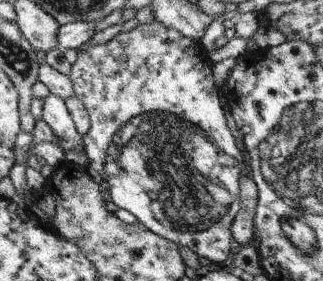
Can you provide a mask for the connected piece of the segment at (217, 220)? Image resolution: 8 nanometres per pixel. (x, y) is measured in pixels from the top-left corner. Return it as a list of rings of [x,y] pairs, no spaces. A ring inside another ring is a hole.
[[[154,20],[148,24],[137,24],[130,31],[118,32],[107,42],[101,44],[86,44],[85,47],[76,49],[76,60],[71,64],[70,78],[73,95],[82,102],[89,117],[88,131],[81,136],[83,153],[87,157],[85,168],[93,169],[103,181],[103,193],[105,198],[114,205],[126,209],[136,217],[146,229],[155,234],[167,238],[168,241],[188,247],[196,253],[198,258],[204,258],[213,264],[225,265],[229,262],[231,233],[229,225],[232,223],[239,208],[238,178],[241,177],[240,159],[243,157],[236,148],[235,139],[230,134],[224,119],[222,105],[218,99],[215,88],[215,79],[212,75],[212,61],[207,52],[198,41],[184,37],[175,29],[167,28],[162,23]]]

